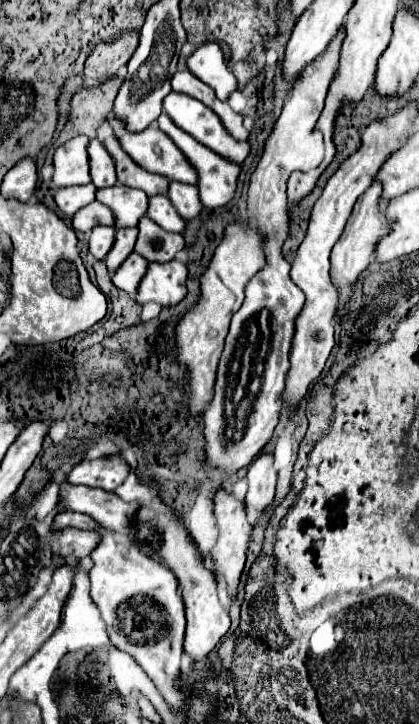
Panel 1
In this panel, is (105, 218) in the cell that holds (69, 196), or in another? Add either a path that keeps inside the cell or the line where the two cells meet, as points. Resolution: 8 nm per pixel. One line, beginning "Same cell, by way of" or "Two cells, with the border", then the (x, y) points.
Two cells, with the border (71, 216), (74, 215), (74, 213), (76, 213), (77, 210), (82, 209), (82, 207), (88, 206), (90, 203), (92, 203), (92, 201), (96, 200)

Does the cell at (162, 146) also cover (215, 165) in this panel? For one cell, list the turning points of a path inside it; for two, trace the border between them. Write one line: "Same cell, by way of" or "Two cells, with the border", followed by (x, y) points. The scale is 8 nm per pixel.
Two cells, with the border (155, 124), (172, 139), (176, 147), (180, 149), (181, 154), (185, 155), (185, 158), (189, 161), (189, 166), (196, 172), (197, 185)

